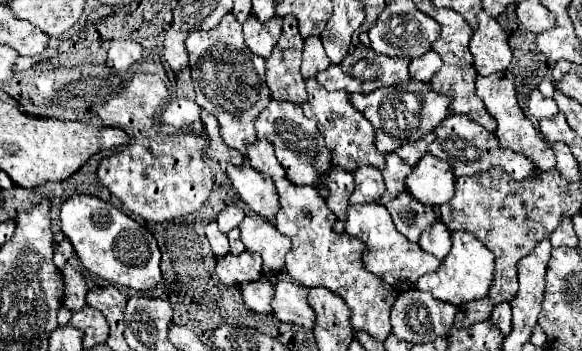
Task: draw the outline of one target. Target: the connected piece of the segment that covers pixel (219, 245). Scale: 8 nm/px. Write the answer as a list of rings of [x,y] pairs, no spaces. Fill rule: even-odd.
[[[210,222],[206,226],[206,238],[212,246],[212,252],[220,258],[220,256],[226,256],[228,254],[228,238],[224,232],[218,230],[218,224],[216,222]]]

